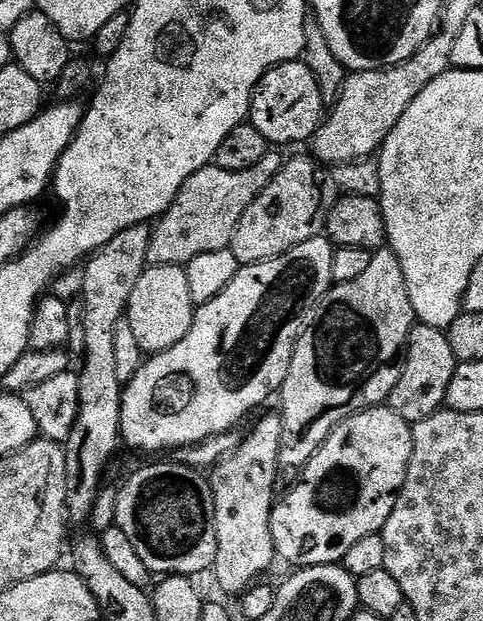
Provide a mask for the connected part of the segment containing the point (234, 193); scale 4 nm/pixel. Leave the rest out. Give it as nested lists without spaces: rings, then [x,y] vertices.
[[[270,153],[259,161],[259,165],[251,165],[251,169],[228,171],[210,165],[196,171],[185,182],[183,189],[179,189],[175,201],[165,210],[165,214],[156,220],[151,245],[147,249],[148,266],[179,267],[195,261],[195,257],[202,253],[226,250],[232,244],[243,213],[247,213],[251,201],[255,201],[255,197],[267,189],[269,182],[281,172],[282,166],[283,159],[277,153]]]

